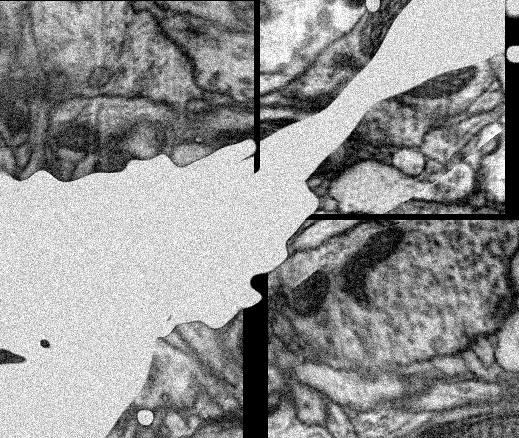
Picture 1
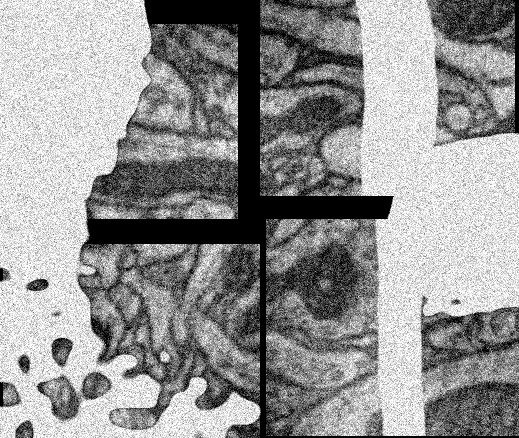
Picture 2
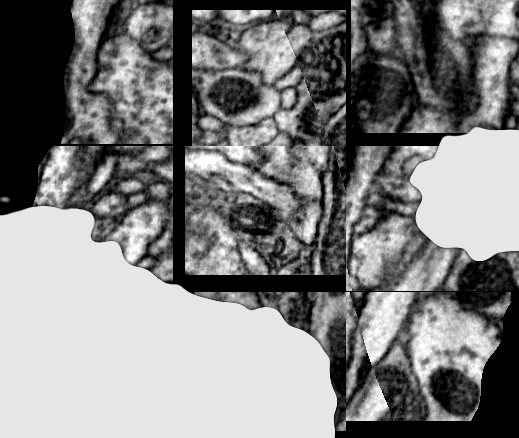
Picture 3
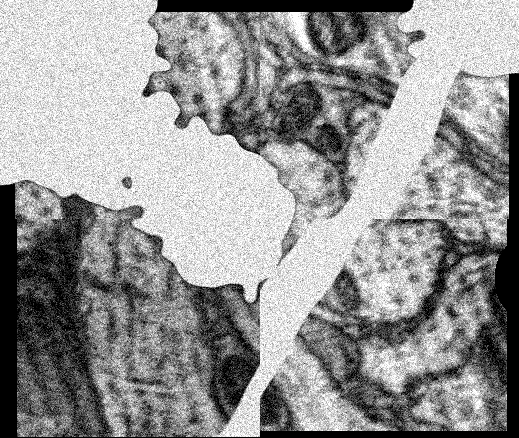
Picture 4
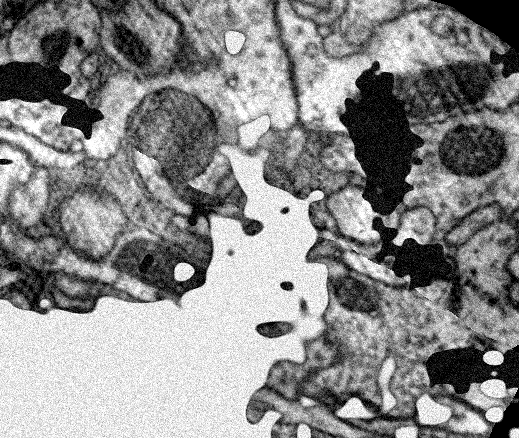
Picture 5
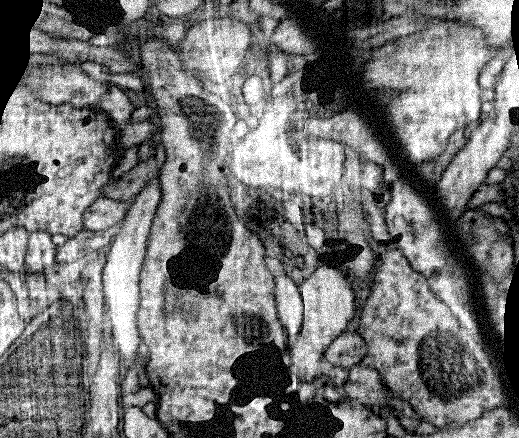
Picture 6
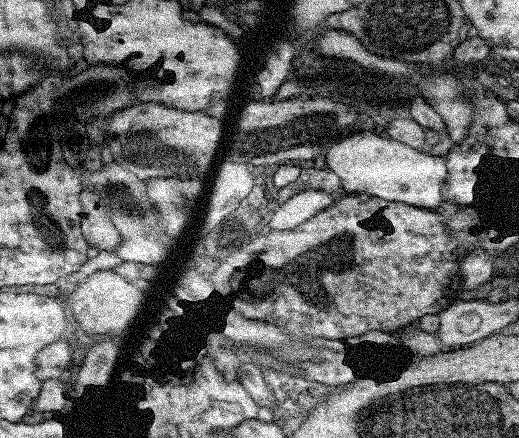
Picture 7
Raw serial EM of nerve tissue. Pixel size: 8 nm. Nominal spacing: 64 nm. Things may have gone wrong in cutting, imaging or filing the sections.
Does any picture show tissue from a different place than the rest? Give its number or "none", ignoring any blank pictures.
4

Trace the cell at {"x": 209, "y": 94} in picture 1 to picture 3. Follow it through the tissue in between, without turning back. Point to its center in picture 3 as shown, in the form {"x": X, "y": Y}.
{"x": 370, "y": 214}

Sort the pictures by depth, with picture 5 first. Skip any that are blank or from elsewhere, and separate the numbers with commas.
5, 6, 1, 7, 2, 3

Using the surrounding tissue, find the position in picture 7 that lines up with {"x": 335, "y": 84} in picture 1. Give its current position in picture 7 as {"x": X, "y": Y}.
{"x": 334, "y": 71}

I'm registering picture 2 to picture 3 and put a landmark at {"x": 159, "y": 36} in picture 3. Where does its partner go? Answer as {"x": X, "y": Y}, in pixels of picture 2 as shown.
{"x": 64, "y": 408}

